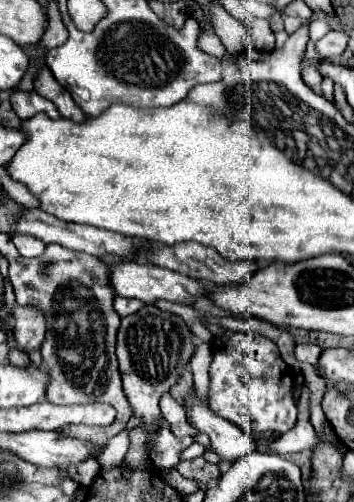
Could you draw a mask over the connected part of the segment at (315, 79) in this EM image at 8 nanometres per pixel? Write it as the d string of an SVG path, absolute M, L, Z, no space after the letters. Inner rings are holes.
M309 64L309 66L303 68L303 80L305 80L305 84L307 84L309 88L313 88L315 92L319 92L321 74L319 74L319 70L317 70L313 64Z

